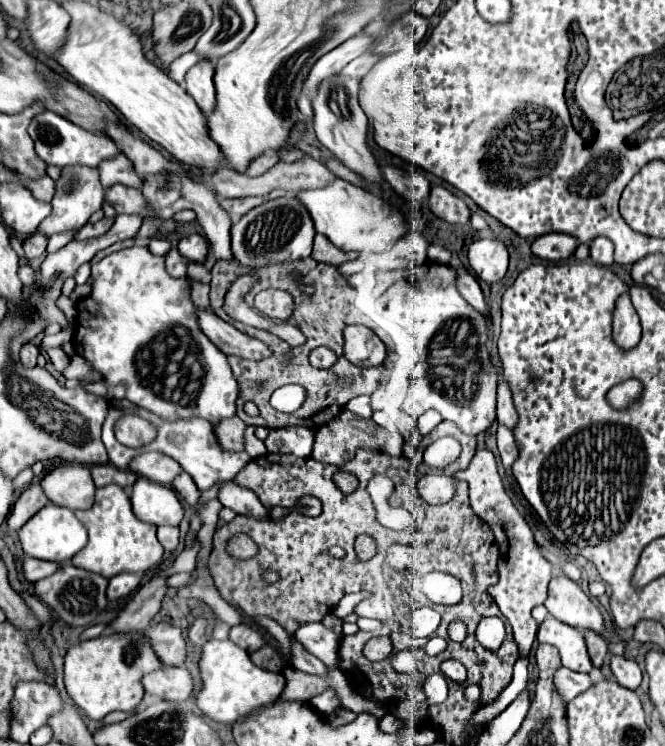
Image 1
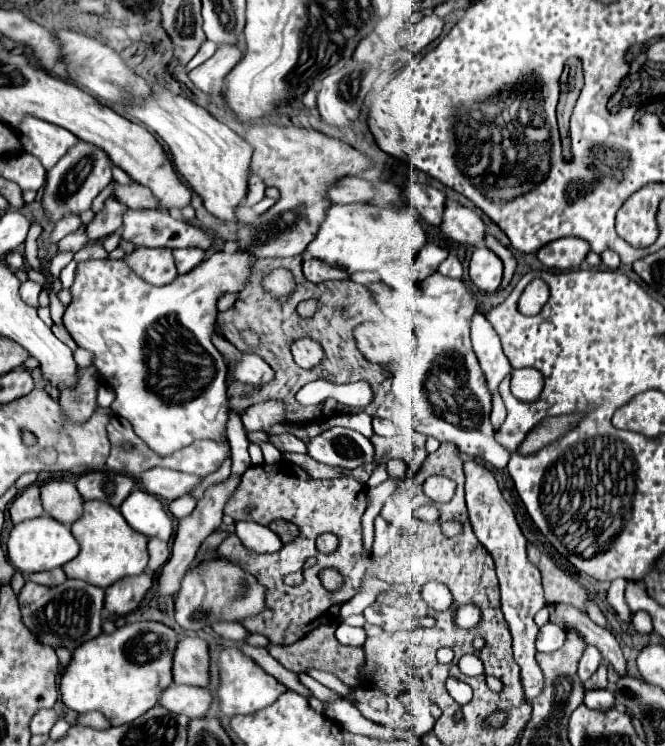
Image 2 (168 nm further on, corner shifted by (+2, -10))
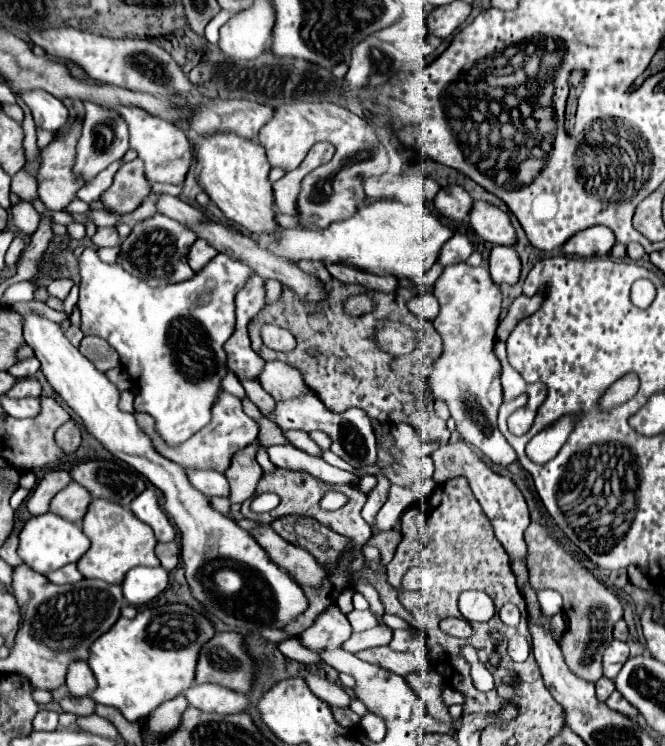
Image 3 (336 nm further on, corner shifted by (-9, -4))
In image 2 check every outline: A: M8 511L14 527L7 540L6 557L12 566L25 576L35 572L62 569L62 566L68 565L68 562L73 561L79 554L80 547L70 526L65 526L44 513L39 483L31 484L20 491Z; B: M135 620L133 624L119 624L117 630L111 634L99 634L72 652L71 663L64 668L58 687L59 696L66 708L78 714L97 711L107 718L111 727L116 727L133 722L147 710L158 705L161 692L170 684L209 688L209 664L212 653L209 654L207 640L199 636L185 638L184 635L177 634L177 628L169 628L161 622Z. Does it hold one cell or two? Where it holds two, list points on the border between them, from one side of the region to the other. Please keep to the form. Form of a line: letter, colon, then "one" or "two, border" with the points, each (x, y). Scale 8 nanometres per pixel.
A: two, border (44, 514), (36, 518), (25, 519), (14, 525)
B: two, border (181, 635), (173, 651), (171, 672), (174, 682)

